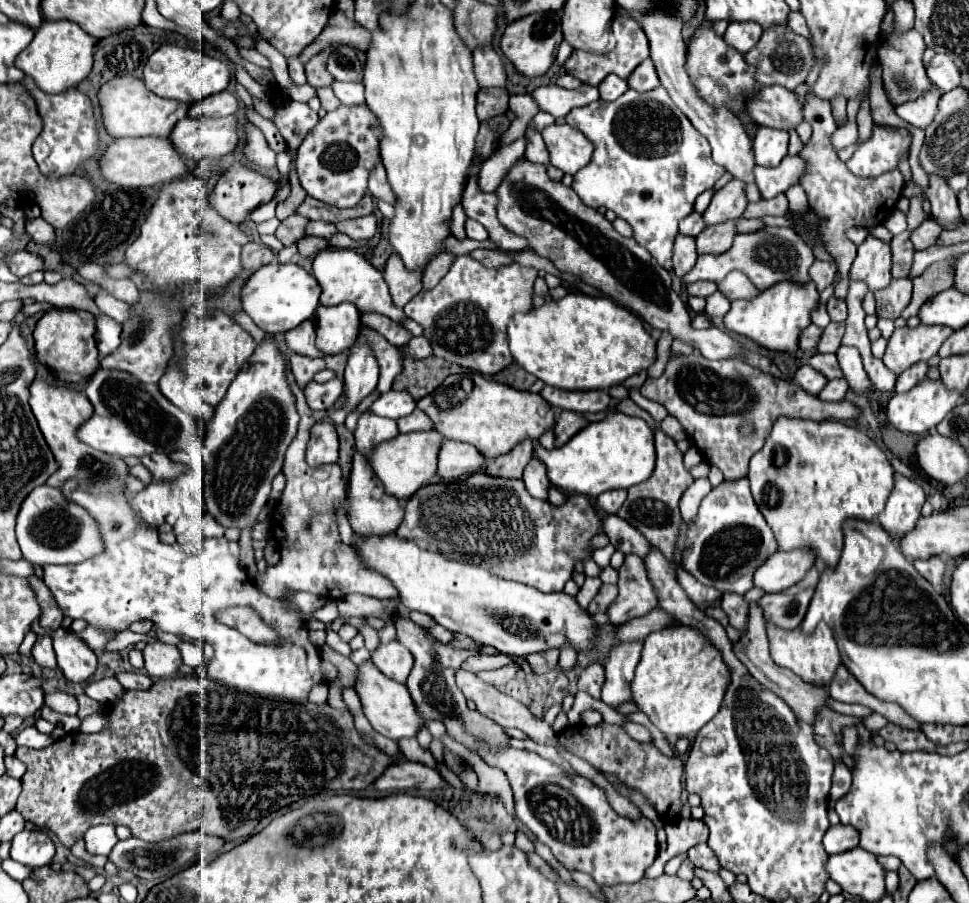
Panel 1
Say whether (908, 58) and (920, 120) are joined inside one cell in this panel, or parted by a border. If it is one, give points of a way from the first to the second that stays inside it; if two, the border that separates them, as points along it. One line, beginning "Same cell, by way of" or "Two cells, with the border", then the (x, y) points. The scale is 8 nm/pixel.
Two cells, with the border (895, 107), (903, 104), (905, 101), (915, 100), (921, 93), (931, 89), (933, 85)

